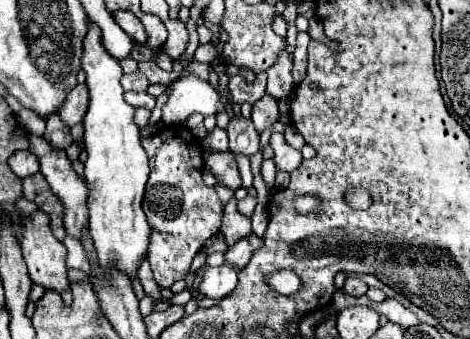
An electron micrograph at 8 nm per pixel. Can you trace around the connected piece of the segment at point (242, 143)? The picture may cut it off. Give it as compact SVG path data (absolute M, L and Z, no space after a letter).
M233 116L227 126L229 150L235 154L253 156L259 152L259 132L253 128L253 122L243 116Z

